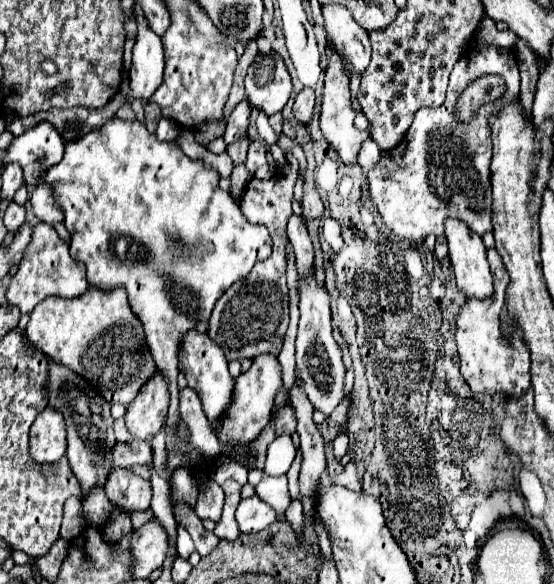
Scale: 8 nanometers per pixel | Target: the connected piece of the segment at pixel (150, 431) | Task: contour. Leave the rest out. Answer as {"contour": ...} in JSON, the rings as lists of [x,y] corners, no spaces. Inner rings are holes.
{"contour":[[[156,372],[154,380],[144,384],[140,396],[136,396],[132,404],[128,404],[124,418],[130,434],[146,442],[152,440],[166,424],[168,402],[168,384],[164,384],[164,378],[160,376],[160,372]]]}

